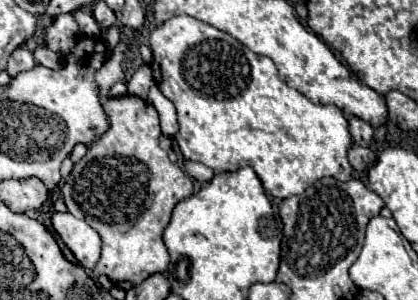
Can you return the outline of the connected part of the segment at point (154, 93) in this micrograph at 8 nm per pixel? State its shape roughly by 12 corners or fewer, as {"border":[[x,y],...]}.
{"border":[[150,87],[148,101],[160,115],[162,135],[174,139],[178,131],[176,109],[160,93]]}

